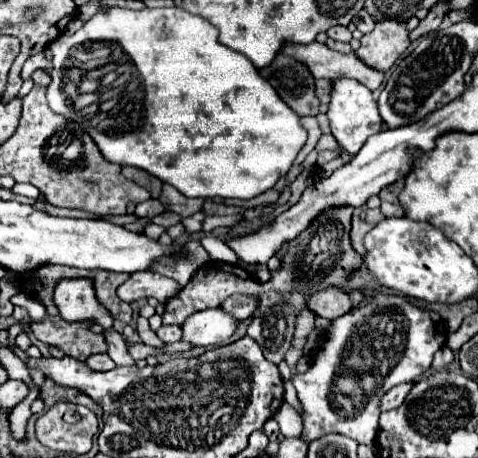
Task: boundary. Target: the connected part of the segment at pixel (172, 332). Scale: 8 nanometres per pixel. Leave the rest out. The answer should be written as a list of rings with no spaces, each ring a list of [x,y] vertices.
[[[161,325],[161,329],[157,331],[159,339],[163,343],[173,343],[173,341],[181,341],[181,327],[177,325]]]

